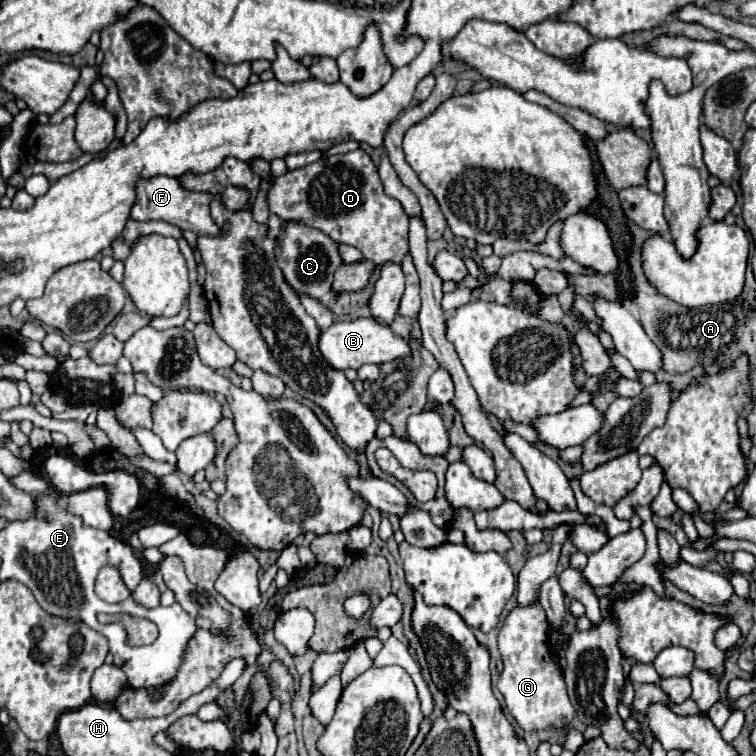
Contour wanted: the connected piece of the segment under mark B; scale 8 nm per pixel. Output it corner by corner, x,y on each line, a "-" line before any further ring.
373,317
367,319
355,319
355,321
335,321
327,331
319,333
319,349
323,353
323,359
339,369
359,369
365,363
385,363
397,357
407,355
409,345
405,337
397,337
393,335
393,331
385,325
379,325

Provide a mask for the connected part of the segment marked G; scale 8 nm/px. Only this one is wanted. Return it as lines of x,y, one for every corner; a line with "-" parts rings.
539,601
529,605
515,605
499,629
499,653
503,659
503,673
499,677
499,691
505,697
509,713
515,717
521,729
565,729
575,717
575,709
569,701
563,675
559,673
553,651
549,645
549,621

